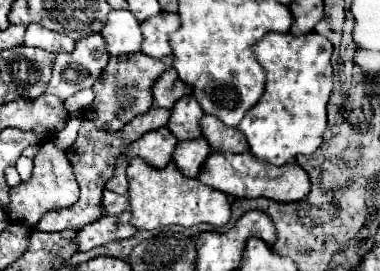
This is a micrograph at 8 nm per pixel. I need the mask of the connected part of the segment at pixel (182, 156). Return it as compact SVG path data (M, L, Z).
M196 138L196 140L178 142L172 152L172 160L184 176L196 178L208 154L210 154L208 142L202 138Z

